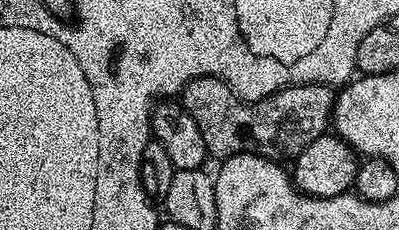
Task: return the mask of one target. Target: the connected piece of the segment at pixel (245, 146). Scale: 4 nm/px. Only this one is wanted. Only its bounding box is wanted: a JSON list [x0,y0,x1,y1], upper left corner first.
[181,76,336,160]

